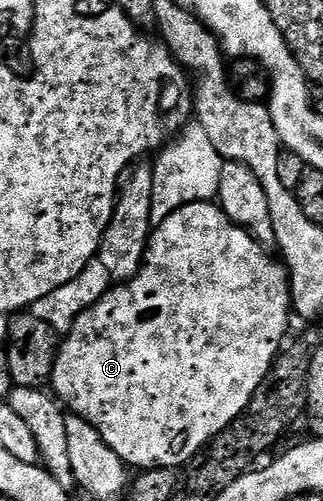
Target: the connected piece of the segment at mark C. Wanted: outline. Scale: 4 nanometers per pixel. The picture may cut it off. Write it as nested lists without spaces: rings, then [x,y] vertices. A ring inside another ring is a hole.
[[[216,202],[187,204],[171,213],[162,224],[154,226],[149,236],[149,247],[145,250],[145,262],[137,270],[137,276],[120,285],[110,286],[109,292],[97,304],[85,310],[64,336],[57,352],[51,384],[56,398],[72,414],[86,419],[130,468],[184,468],[190,459],[212,443],[219,432],[227,429],[227,425],[231,425],[239,413],[243,413],[282,350],[281,342],[285,339],[285,330],[289,327],[289,315],[291,316],[289,273],[269,254],[248,231],[231,222]]]

